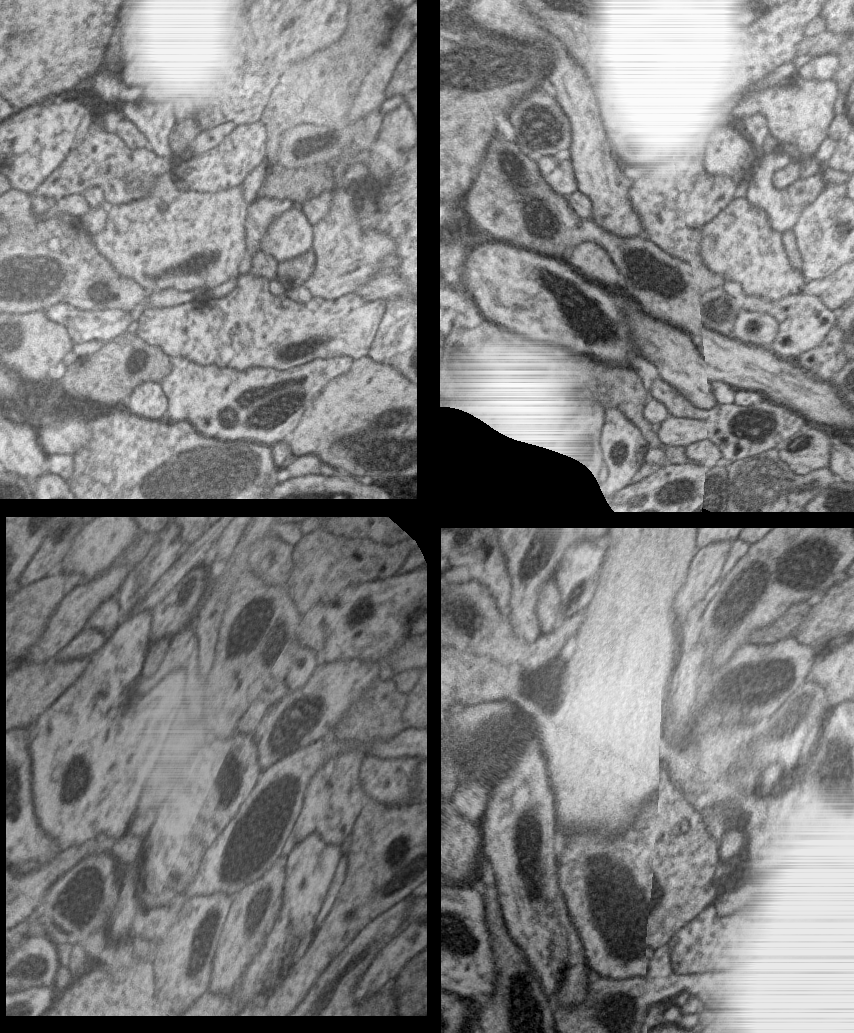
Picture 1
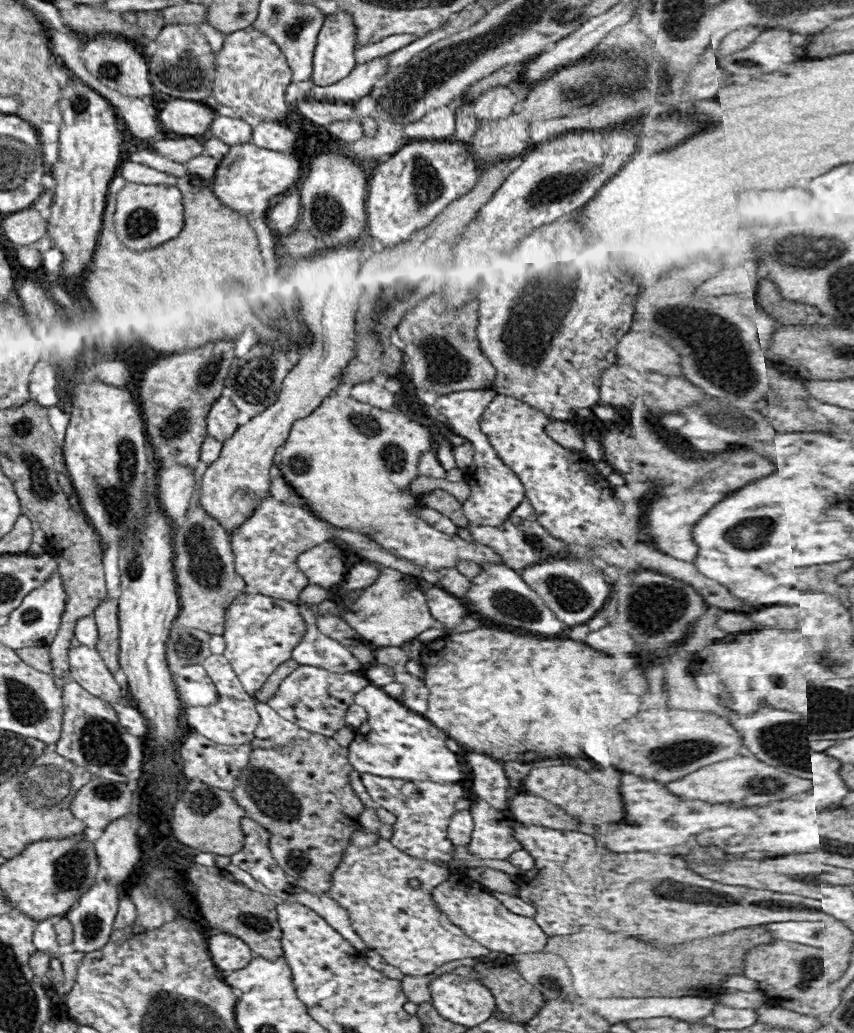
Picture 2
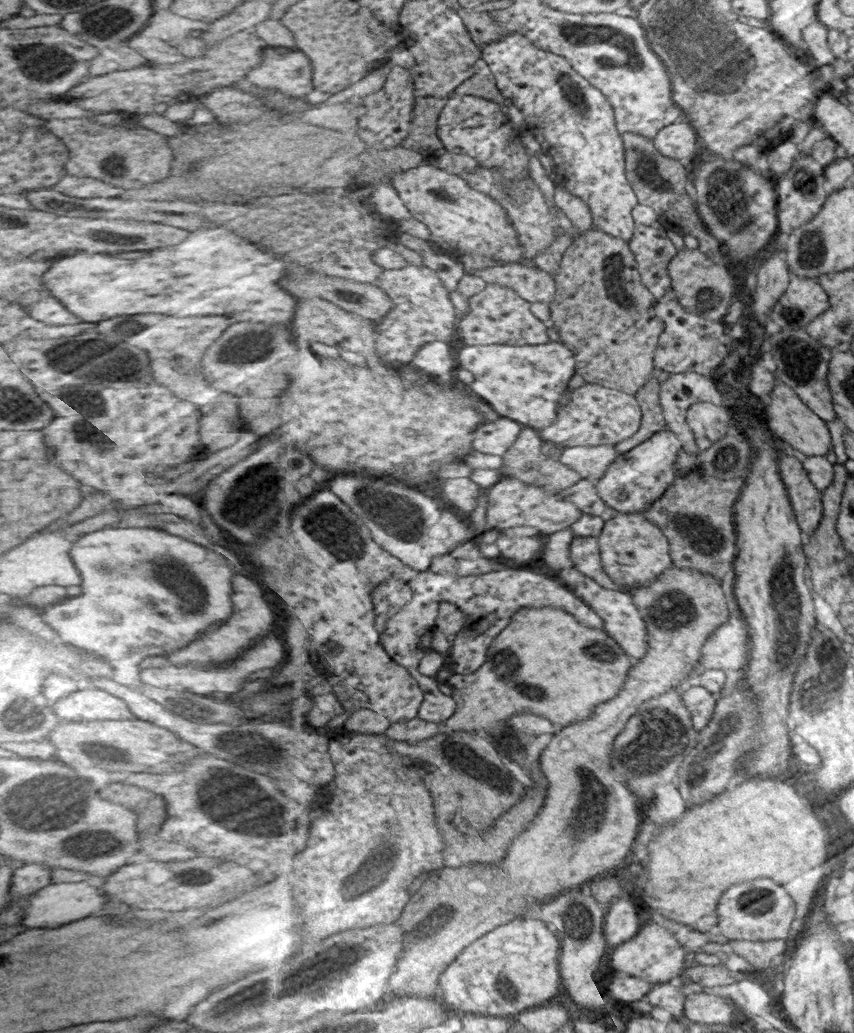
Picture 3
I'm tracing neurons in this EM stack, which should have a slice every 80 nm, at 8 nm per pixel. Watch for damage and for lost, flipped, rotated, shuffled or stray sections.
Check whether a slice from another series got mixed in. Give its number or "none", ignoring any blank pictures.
none

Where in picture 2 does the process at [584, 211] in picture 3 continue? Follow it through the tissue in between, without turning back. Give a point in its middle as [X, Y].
[336, 917]

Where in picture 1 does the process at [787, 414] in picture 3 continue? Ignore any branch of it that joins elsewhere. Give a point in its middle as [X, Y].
[675, 431]

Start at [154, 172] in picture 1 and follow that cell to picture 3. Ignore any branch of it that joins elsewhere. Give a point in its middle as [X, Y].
[499, 315]

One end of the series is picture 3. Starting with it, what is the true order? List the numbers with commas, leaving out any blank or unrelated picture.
3, 2, 1

